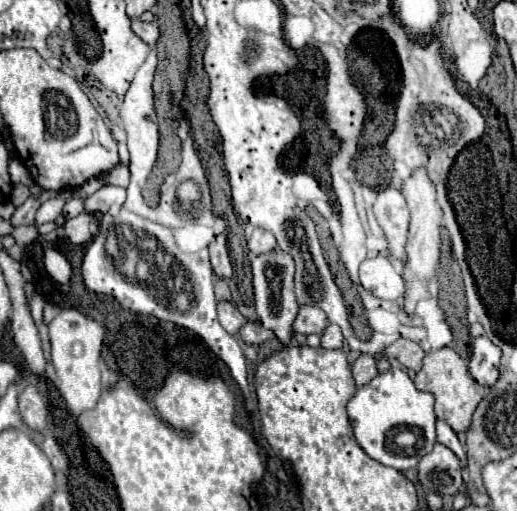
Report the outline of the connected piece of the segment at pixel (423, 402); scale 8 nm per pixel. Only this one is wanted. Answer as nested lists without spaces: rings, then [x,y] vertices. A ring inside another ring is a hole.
[[[389,368],[383,374],[377,374],[369,384],[357,388],[353,398],[347,402],[347,416],[353,428],[353,436],[363,452],[381,462],[383,466],[391,466],[399,472],[405,472],[417,466],[417,460],[425,456],[425,452],[433,450],[435,444],[435,412],[433,412],[433,396],[429,392],[419,392],[407,372],[399,368]],[[395,426],[415,426],[423,432],[423,448],[413,456],[397,456],[385,448],[385,436]]]

